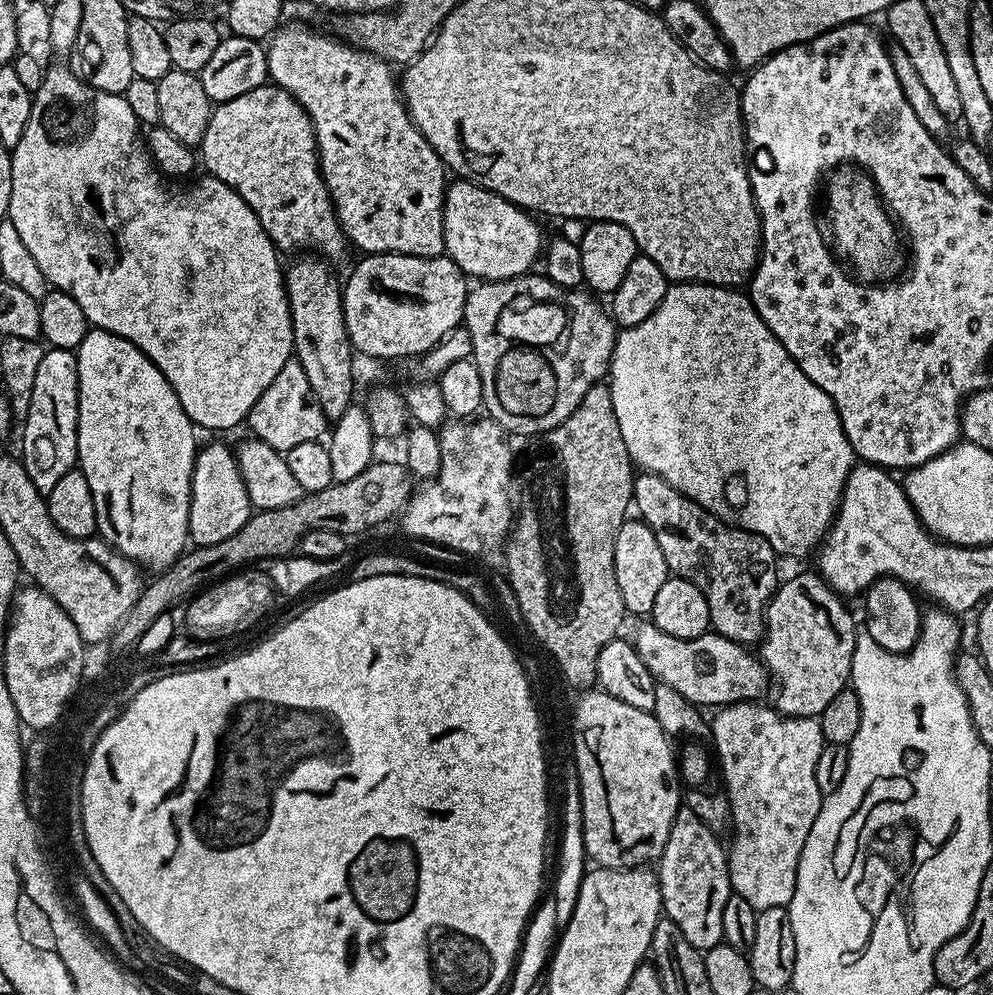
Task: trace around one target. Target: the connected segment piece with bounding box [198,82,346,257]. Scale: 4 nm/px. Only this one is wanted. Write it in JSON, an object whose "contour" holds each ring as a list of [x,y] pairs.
{"contour":[[[266,82],[261,88],[250,90],[230,102],[215,105],[206,126],[206,134],[198,146],[198,156],[202,164],[208,167],[209,177],[230,186],[246,201],[250,210],[254,210],[258,222],[262,222],[262,230],[266,230],[281,253],[304,248],[300,250],[311,250],[328,257],[336,256],[346,248],[346,237],[336,217],[332,195],[320,174],[312,120],[304,107],[284,88]]]}

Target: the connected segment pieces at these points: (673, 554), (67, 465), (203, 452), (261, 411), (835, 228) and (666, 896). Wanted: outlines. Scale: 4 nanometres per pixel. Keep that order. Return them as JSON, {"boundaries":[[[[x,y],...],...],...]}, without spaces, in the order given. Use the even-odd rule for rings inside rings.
{"boundaries":[[[[641,471],[633,479],[632,504],[640,511],[639,519],[654,530],[669,573],[692,581],[702,590],[706,606],[710,606],[711,627],[742,645],[755,645],[763,637],[768,602],[778,587],[778,554],[770,542],[719,520],[653,472]]],[[[48,348],[38,365],[38,375],[34,377],[34,390],[30,394],[30,410],[22,418],[24,437],[20,444],[24,447],[22,459],[26,474],[30,474],[30,482],[38,486],[38,490],[47,494],[58,486],[62,474],[73,471],[77,467],[76,447],[78,446],[78,370],[76,354],[71,348]]],[[[208,444],[196,454],[192,475],[192,498],[190,500],[190,526],[188,535],[193,545],[226,542],[230,534],[238,534],[242,526],[254,515],[254,509],[246,482],[240,473],[236,453],[224,444]]],[[[293,358],[282,366],[278,378],[266,386],[262,398],[254,402],[248,412],[247,427],[252,427],[251,435],[255,439],[266,442],[275,452],[289,452],[302,442],[320,440],[326,432],[326,421],[322,406],[314,398],[314,390],[310,390],[310,382],[306,382],[306,370],[302,370],[299,362]],[[325,427],[325,428],[324,428]]],[[[841,166],[831,173],[830,179],[832,181],[828,184],[828,228],[832,231],[832,240],[830,236],[832,251],[861,281],[888,282],[899,277],[902,236],[898,231],[897,221],[893,219],[884,201],[881,200],[880,192],[871,176],[863,168]]],[[[681,807],[658,861],[663,915],[686,934],[690,946],[701,950],[723,941],[722,906],[726,906],[729,896],[733,895],[732,883],[728,881],[726,848],[720,845],[720,840],[721,837],[712,832],[698,815],[688,807]]]]}

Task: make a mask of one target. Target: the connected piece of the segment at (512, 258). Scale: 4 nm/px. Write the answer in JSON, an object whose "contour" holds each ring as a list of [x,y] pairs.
{"contour":[[[468,180],[453,181],[444,190],[444,252],[448,259],[463,270],[465,277],[477,276],[480,282],[529,275],[542,256],[540,228],[532,221],[535,219],[496,192]]]}

